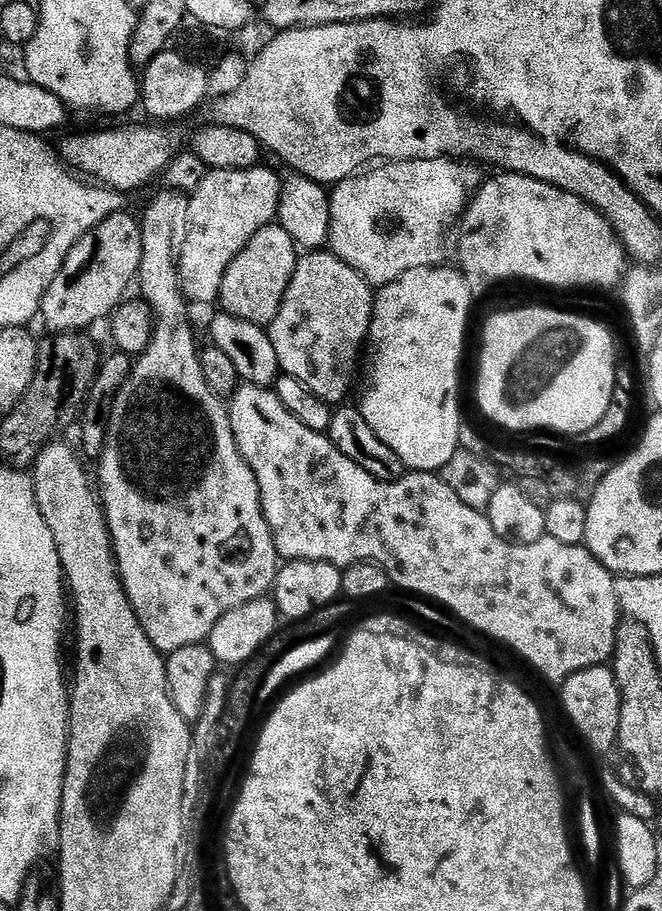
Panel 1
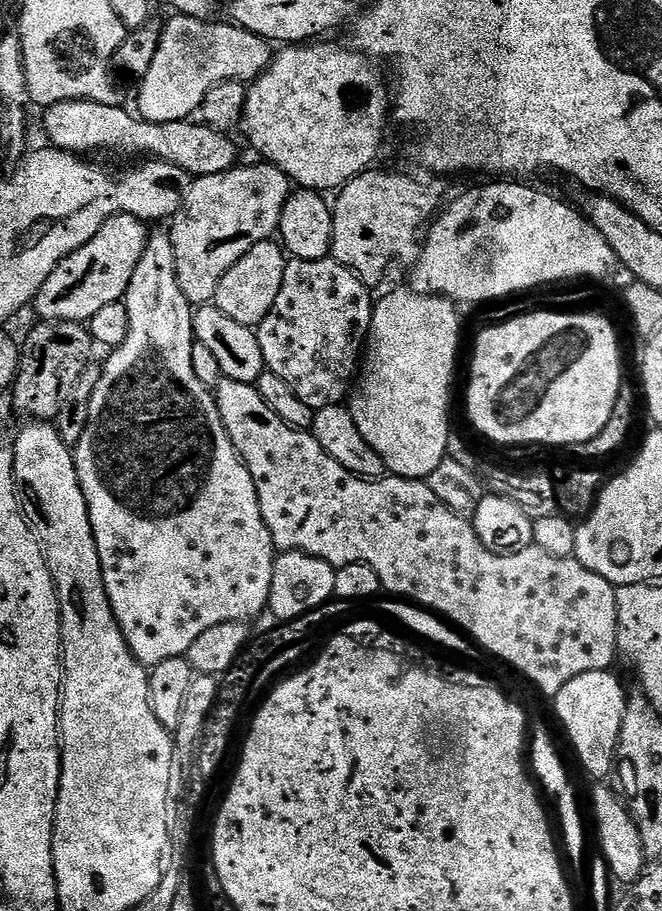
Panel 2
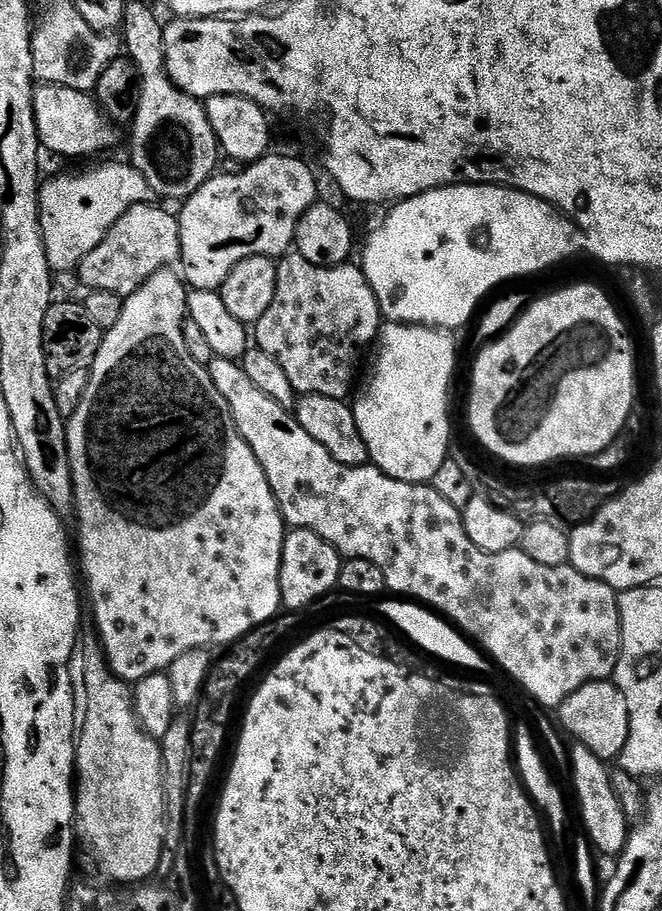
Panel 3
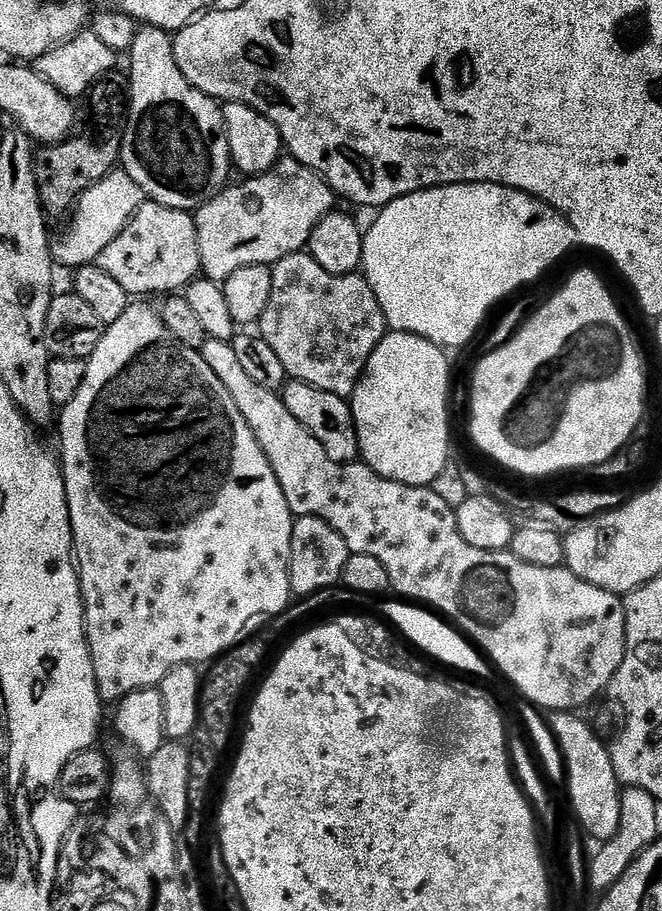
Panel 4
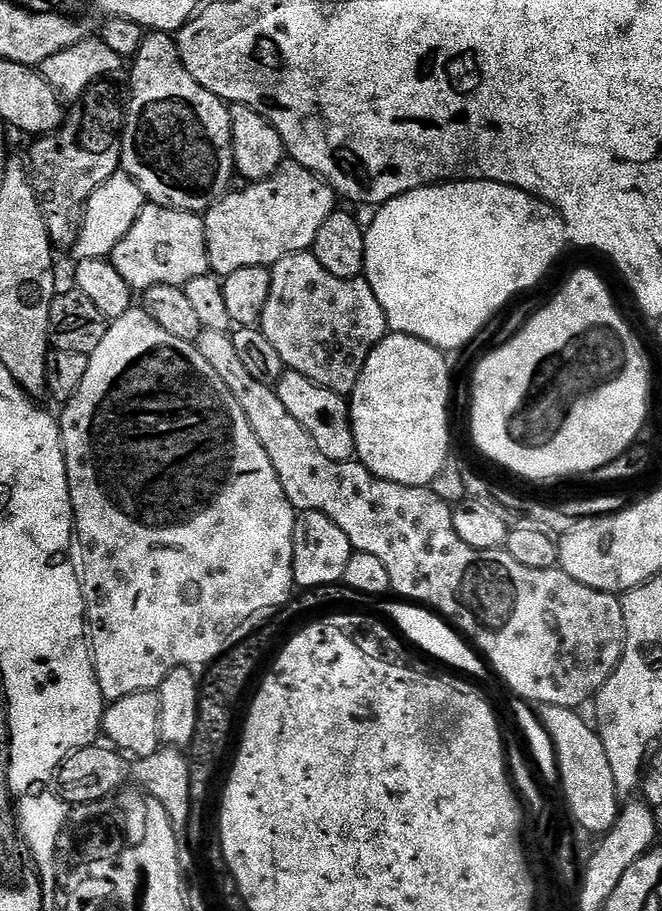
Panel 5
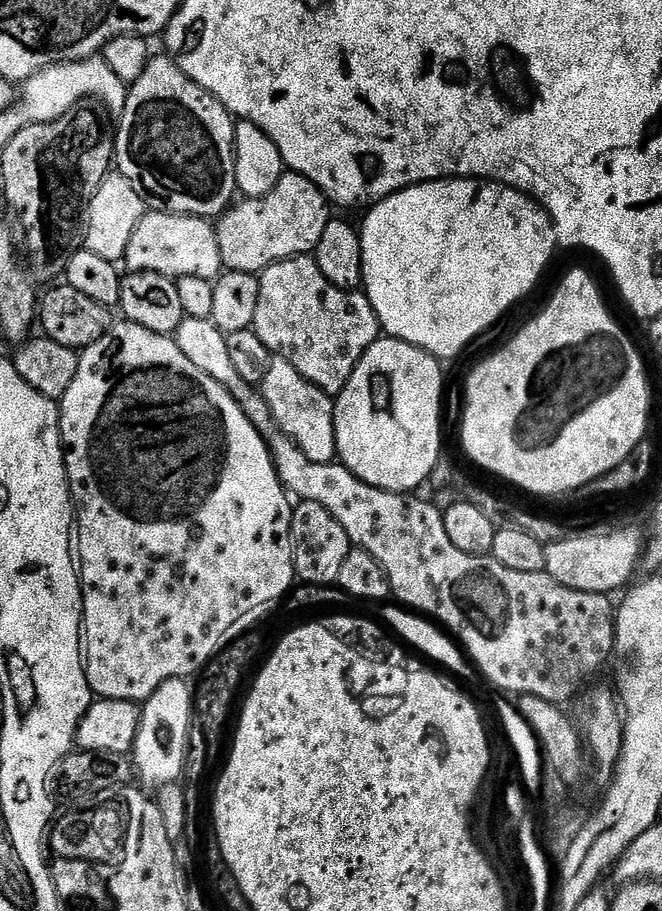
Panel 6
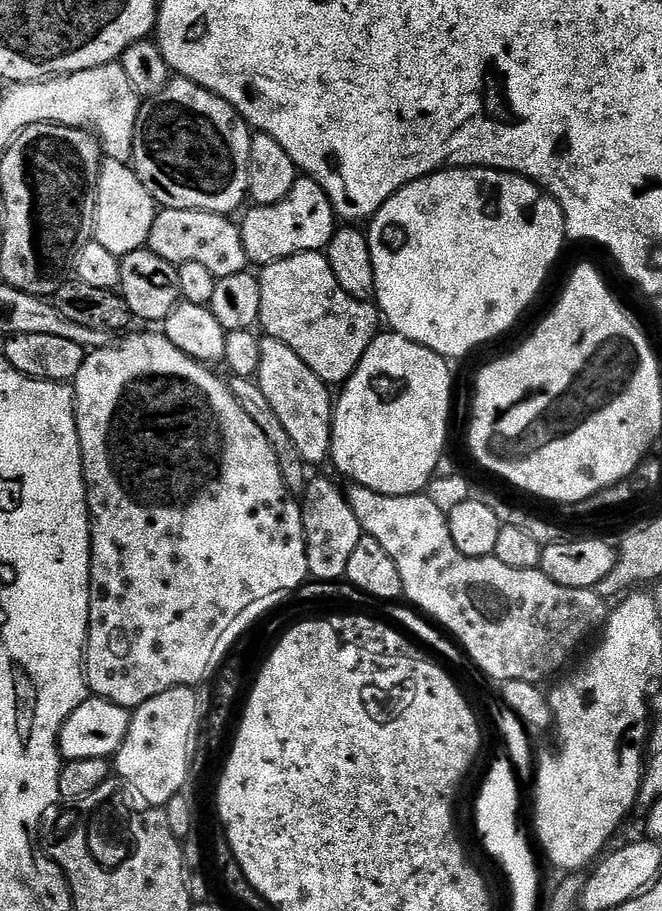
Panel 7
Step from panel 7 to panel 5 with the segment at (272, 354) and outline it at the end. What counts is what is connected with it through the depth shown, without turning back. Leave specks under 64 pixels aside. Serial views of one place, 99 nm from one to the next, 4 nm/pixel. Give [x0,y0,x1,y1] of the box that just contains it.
[274,371,356,462]

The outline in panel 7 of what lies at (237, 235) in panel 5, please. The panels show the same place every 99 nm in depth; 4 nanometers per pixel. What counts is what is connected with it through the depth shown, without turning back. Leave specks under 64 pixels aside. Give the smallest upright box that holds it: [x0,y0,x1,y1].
[239,178,338,265]

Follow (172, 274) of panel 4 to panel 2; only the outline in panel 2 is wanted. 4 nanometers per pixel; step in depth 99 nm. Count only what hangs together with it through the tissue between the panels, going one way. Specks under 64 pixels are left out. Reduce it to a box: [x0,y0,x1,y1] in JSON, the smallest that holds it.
[34,212,150,324]

